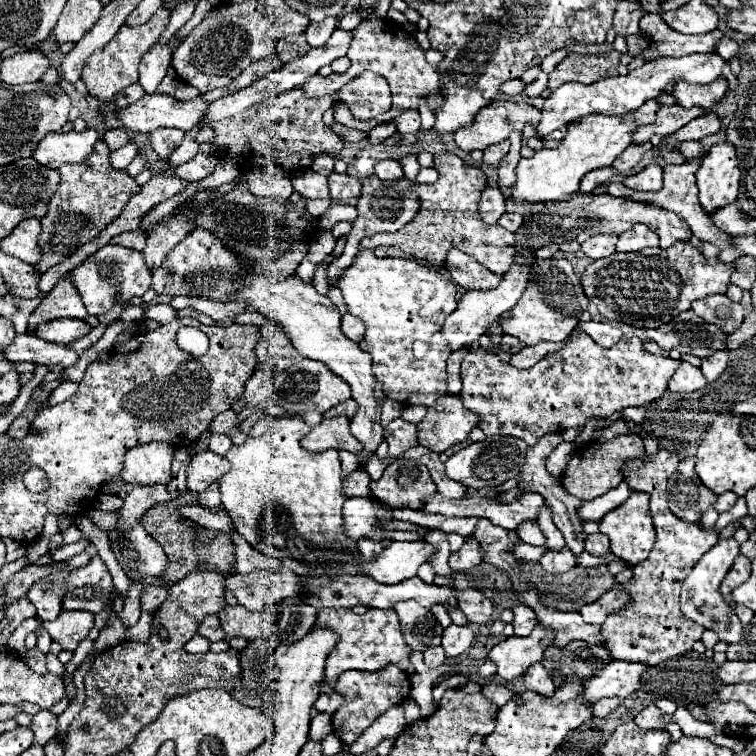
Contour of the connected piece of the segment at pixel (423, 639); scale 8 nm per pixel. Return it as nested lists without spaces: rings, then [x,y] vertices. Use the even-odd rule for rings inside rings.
[[[405,601],[393,609],[399,615],[403,637],[411,649],[425,651],[427,647],[441,645],[443,627],[437,623],[435,615],[429,609],[417,605],[415,601]]]

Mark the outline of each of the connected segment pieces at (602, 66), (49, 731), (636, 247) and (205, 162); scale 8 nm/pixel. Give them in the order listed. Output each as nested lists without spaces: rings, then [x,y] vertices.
[[[612,50],[597,55],[579,55],[571,53],[567,55],[551,73],[549,73],[549,91],[555,91],[559,85],[569,83],[569,81],[579,81],[579,83],[595,83],[599,79],[616,77],[617,66],[619,65],[621,54]]]
[[[41,709],[37,715],[33,715],[33,725],[35,733],[35,745],[45,745],[57,731],[57,715],[53,715],[49,709]]]
[[[635,223],[629,231],[619,235],[617,251],[641,251],[645,247],[659,247],[659,237],[643,223]]]
[[[199,153],[197,157],[193,157],[193,161],[187,161],[185,165],[179,165],[175,169],[175,175],[185,179],[185,181],[201,181],[201,179],[205,179],[213,171],[213,167],[217,163],[219,163],[219,157]]]

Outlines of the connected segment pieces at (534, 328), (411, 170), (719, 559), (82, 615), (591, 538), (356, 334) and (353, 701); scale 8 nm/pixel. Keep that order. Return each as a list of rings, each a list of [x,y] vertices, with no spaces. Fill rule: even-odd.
[[[551,259],[551,267],[537,261],[531,267],[529,283],[517,305],[509,311],[507,319],[501,319],[501,327],[505,333],[519,337],[525,345],[535,345],[539,341],[563,341],[579,323],[579,315],[587,309],[589,299],[583,293],[581,281],[575,275],[571,263],[567,259]]]
[[[409,155],[409,157],[403,157],[399,163],[401,163],[403,171],[405,171],[405,177],[407,177],[409,181],[415,181],[415,177],[417,177],[417,173],[419,173],[419,169],[421,169],[421,165],[417,163],[417,157],[415,157],[415,155]]]
[[[723,539],[717,545],[713,545],[693,567],[693,571],[687,575],[683,581],[683,591],[681,591],[681,611],[685,617],[691,621],[715,631],[721,641],[725,643],[737,643],[741,641],[743,627],[731,605],[725,603],[725,599],[719,593],[719,585],[727,575],[727,569],[733,565],[735,557],[739,555],[739,543],[735,539]]]
[[[61,611],[57,619],[45,621],[43,625],[53,641],[67,651],[75,651],[93,627],[93,619],[95,615],[87,611]]]
[[[595,533],[595,535],[587,535],[585,537],[585,551],[595,555],[595,557],[605,557],[609,555],[609,539],[603,533]]]
[[[347,313],[347,315],[343,315],[343,319],[341,319],[341,331],[351,339],[351,341],[355,341],[355,343],[359,343],[361,341],[361,337],[363,337],[363,321],[359,319],[359,317],[353,317],[351,313]]]
[[[389,663],[379,671],[345,671],[339,675],[335,691],[345,695],[347,703],[345,707],[337,709],[337,713],[333,713],[333,733],[345,743],[345,745],[353,745],[359,735],[387,709],[401,705],[405,699],[409,699],[409,691],[411,691],[411,681],[409,675],[403,673],[403,669],[399,669],[397,665]]]

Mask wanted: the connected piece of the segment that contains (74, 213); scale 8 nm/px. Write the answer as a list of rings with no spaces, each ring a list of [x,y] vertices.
[[[97,141],[95,151],[89,155],[87,161],[65,163],[59,167],[61,183],[57,185],[57,191],[49,201],[47,217],[41,219],[43,257],[41,265],[35,267],[41,269],[41,273],[65,261],[65,257],[69,257],[79,245],[95,239],[101,229],[105,229],[119,217],[131,195],[141,189],[125,169],[113,169],[109,165],[109,155],[109,147],[103,141]]]

